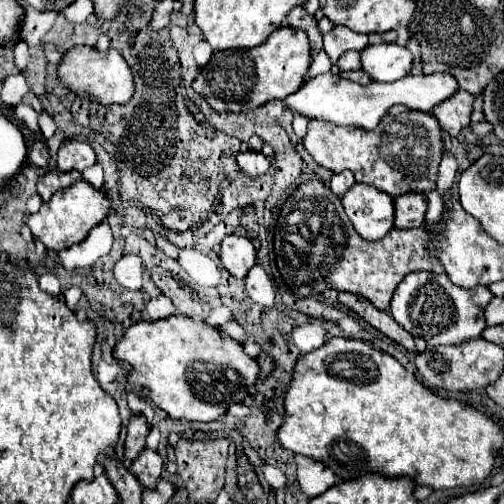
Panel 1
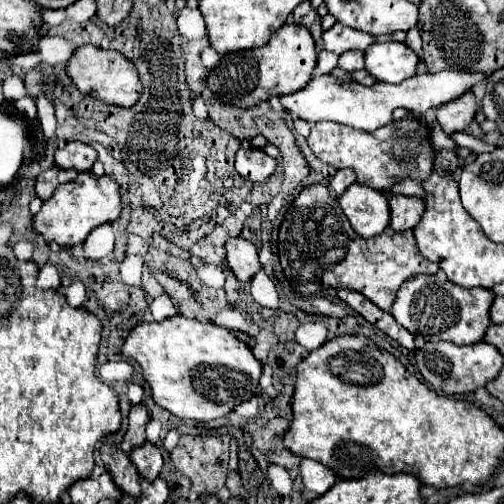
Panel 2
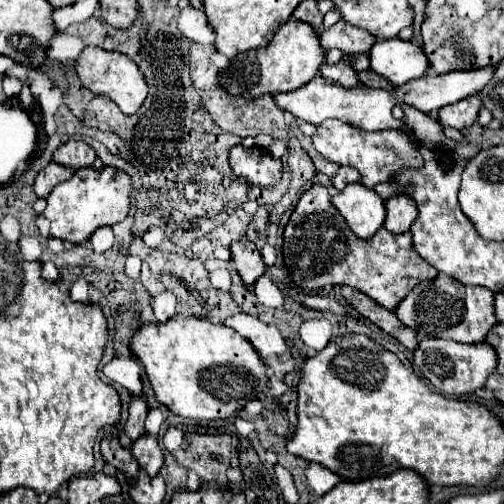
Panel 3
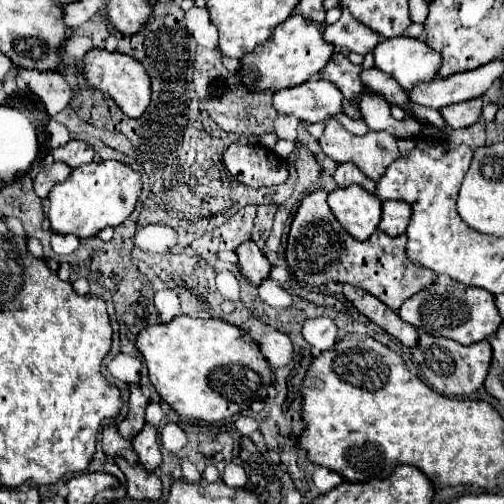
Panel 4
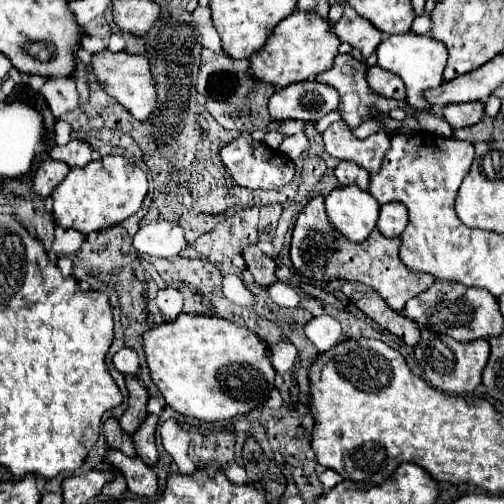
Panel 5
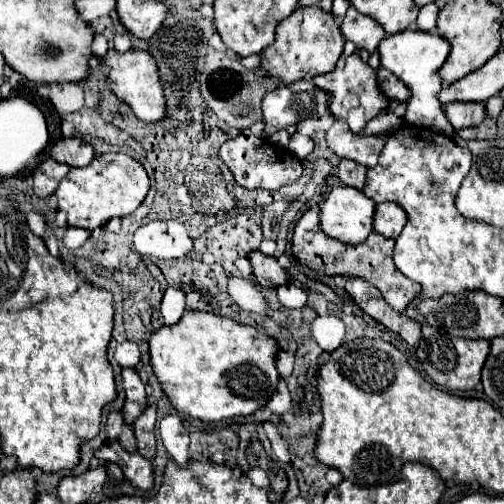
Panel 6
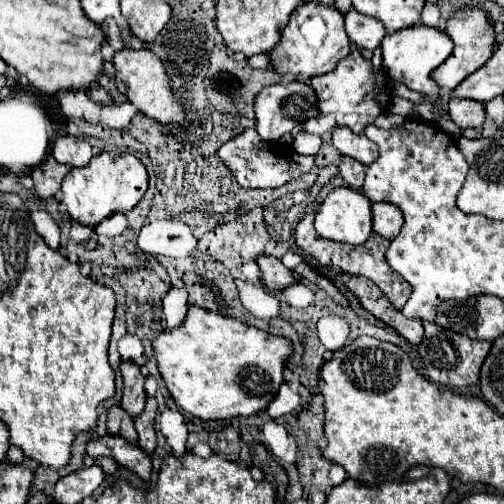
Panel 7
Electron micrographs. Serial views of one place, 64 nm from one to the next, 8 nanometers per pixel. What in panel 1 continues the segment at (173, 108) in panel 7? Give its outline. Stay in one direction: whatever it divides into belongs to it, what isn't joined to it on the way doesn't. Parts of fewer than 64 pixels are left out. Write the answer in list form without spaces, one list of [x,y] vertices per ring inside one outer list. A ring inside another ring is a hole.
[[[72,46],[64,52],[60,64],[58,64],[58,78],[60,82],[72,90],[76,96],[96,100],[100,104],[126,104],[132,98],[134,84],[132,84],[132,72],[126,60],[120,56],[120,52],[108,48],[104,52],[98,52],[90,46]]]

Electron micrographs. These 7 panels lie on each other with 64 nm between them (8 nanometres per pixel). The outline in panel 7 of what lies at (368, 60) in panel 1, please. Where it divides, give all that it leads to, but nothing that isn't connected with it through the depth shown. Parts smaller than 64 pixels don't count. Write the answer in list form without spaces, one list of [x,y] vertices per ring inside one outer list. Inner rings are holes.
[[[412,26],[404,28],[394,34],[386,34],[382,40],[382,66],[384,70],[398,82],[406,84],[410,90],[424,94],[424,102],[416,104],[412,112],[408,114],[410,120],[428,122],[432,126],[438,126],[438,116],[434,114],[434,102],[440,96],[440,86],[432,80],[432,72],[452,54],[452,40],[446,36],[446,32],[438,28],[428,26]]]

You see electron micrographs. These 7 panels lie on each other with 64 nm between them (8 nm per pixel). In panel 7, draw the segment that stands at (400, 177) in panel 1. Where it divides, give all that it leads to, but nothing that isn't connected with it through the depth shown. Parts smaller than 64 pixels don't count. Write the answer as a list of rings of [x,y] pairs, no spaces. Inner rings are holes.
[[[344,126],[334,128],[332,144],[342,156],[350,156],[364,166],[372,164],[378,158],[378,146],[372,140],[368,140],[364,134],[354,134]]]

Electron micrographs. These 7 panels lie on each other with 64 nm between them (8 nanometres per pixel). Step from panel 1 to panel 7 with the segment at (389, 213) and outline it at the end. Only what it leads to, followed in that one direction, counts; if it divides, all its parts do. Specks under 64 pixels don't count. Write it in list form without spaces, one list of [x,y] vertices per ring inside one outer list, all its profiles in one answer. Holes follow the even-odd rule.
[[[334,188],[316,212],[316,232],[322,238],[364,244],[372,234],[372,202],[354,188]]]

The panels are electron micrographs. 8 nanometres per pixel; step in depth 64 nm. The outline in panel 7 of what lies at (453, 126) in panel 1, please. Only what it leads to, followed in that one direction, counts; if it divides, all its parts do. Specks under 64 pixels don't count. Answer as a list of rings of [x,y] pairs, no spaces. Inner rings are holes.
[[[452,98],[450,100],[448,114],[450,114],[452,122],[458,128],[478,128],[478,126],[482,126],[482,122],[486,118],[482,102],[460,100],[460,98]]]

